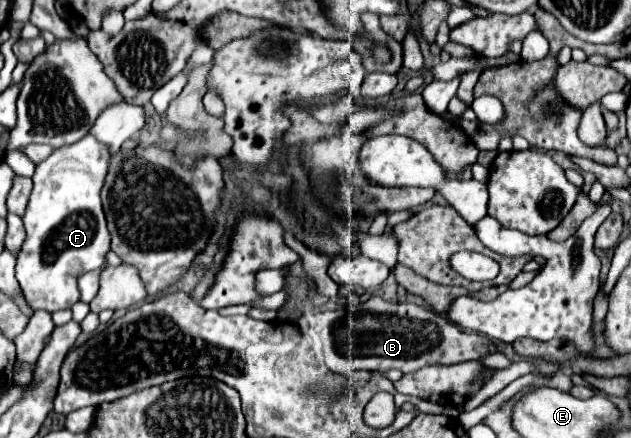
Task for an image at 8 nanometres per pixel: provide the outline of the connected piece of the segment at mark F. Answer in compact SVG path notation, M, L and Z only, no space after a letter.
M88 134L74 144L54 150L46 160L36 164L36 172L32 176L34 190L22 216L22 222L26 226L26 242L16 264L16 280L20 282L24 298L32 310L56 312L72 308L72 304L78 302L80 296L76 288L76 278L84 272L104 266L106 262L104 256L110 250L110 232L106 228L100 190L104 186L108 162L110 162L108 148Z

